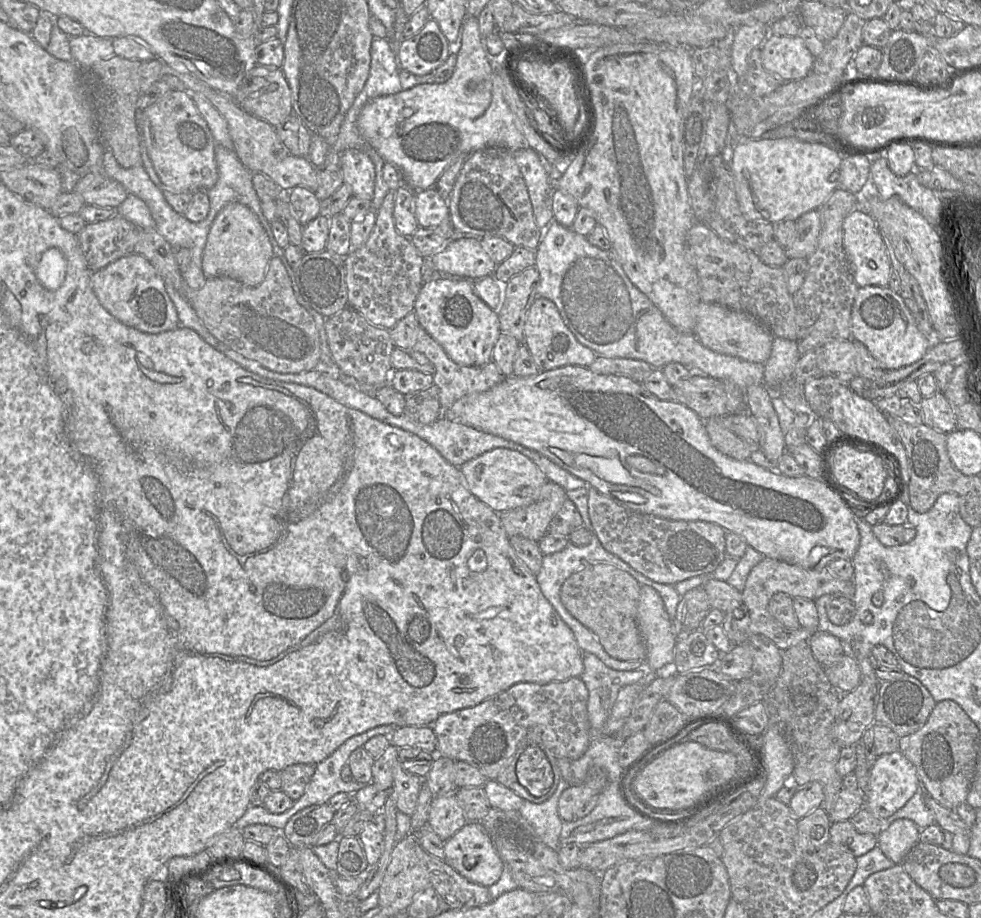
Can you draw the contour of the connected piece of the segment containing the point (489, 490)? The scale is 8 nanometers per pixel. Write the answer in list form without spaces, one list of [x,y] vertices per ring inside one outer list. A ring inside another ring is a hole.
[[[497,448],[488,451],[459,468],[469,491],[495,512],[506,512],[535,502],[547,478],[526,456]]]

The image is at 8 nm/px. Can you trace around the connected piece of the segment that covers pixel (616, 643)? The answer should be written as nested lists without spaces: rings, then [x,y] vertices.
[[[599,563],[572,574],[561,587],[561,602],[568,612],[591,630],[604,650],[620,661],[646,661],[646,647],[637,624],[641,585],[614,565]]]

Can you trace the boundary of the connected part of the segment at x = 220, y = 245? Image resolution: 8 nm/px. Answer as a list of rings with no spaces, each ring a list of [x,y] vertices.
[[[231,202],[219,212],[210,227],[202,255],[202,270],[207,279],[225,276],[247,286],[258,286],[272,257],[272,244],[255,213],[246,205]]]

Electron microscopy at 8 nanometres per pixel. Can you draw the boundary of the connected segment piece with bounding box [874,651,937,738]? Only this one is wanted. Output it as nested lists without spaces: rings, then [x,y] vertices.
[[[888,651],[881,660],[875,660],[875,663],[891,665],[891,669],[901,673],[900,677],[895,680],[879,683],[879,687],[876,690],[874,715],[876,724],[890,728],[899,738],[918,731],[927,722],[937,702],[934,700],[928,689],[918,679],[907,675],[902,671],[892,652]]]

